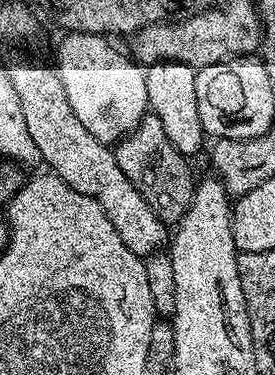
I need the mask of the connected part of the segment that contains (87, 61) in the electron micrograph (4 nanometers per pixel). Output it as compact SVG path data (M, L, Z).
M76 31L65 36L67 39L58 47L58 63L56 70L60 77L60 85L64 85L64 93L68 97L68 105L72 105L72 113L80 120L80 125L96 137L96 141L107 145L117 144L128 132L137 127L138 122L148 113L148 85L146 72L129 54L121 55L113 47L111 40L104 35L90 35L87 31Z

